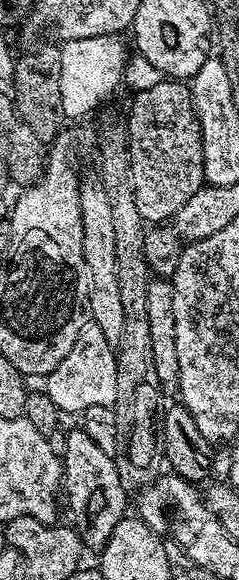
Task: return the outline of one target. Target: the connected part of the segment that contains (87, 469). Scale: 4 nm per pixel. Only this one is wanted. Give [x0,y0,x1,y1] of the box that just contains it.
[61,428,125,552]

